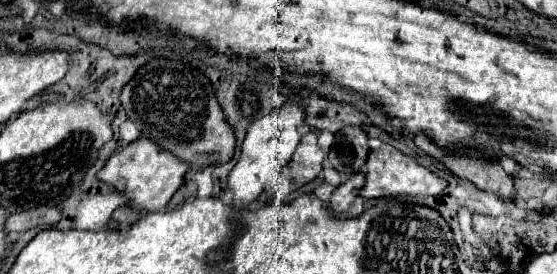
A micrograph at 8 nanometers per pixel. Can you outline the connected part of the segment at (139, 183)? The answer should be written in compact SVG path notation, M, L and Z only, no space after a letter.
M140 138L122 148L120 152L112 154L106 166L98 172L98 178L104 184L118 190L122 196L126 196L132 208L146 212L160 212L166 208L174 192L182 186L186 170L188 170L186 164L174 160L174 156L170 156L168 152L162 152L162 148L158 148L152 140Z

